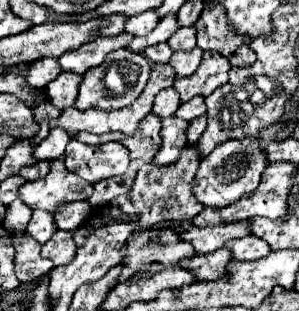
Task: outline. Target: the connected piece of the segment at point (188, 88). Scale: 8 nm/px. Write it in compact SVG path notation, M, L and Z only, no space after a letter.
M205 52L201 66L195 74L185 80L175 80L175 90L181 94L181 102L193 96L209 96L215 88L229 80L229 60L217 52Z

